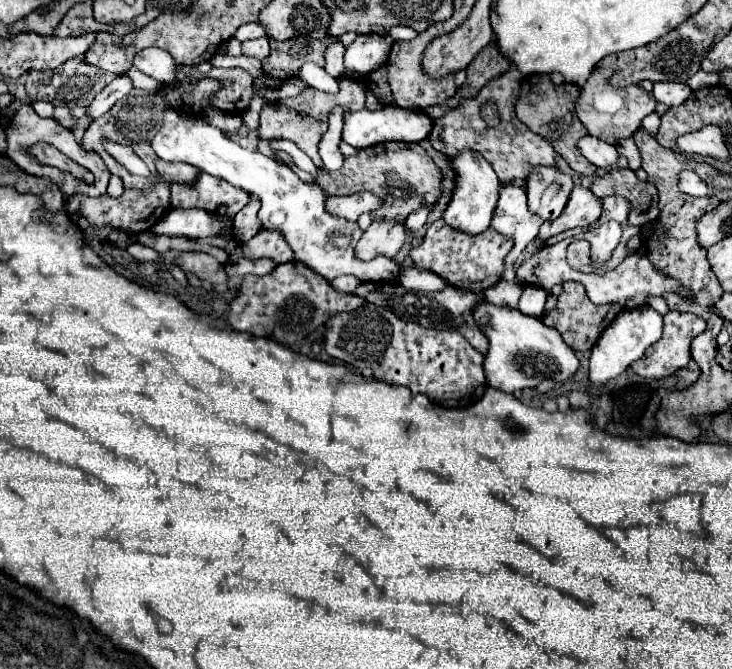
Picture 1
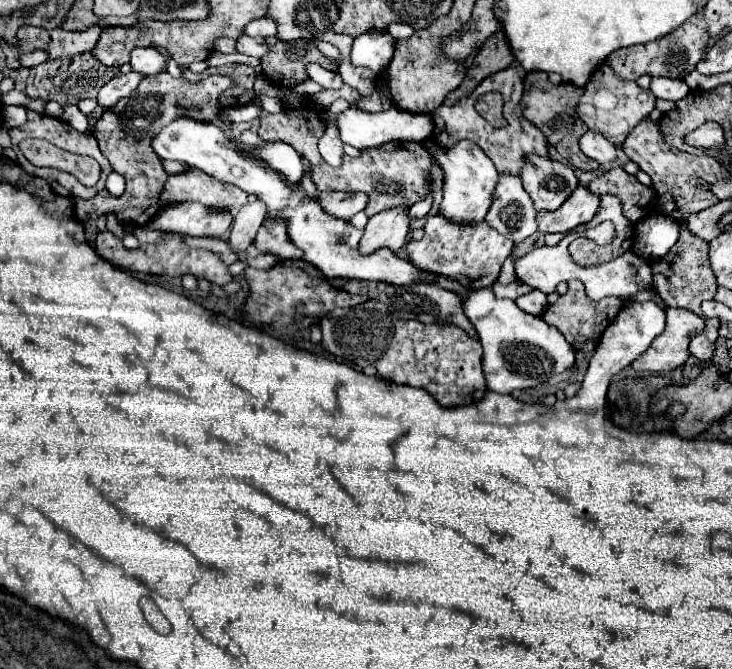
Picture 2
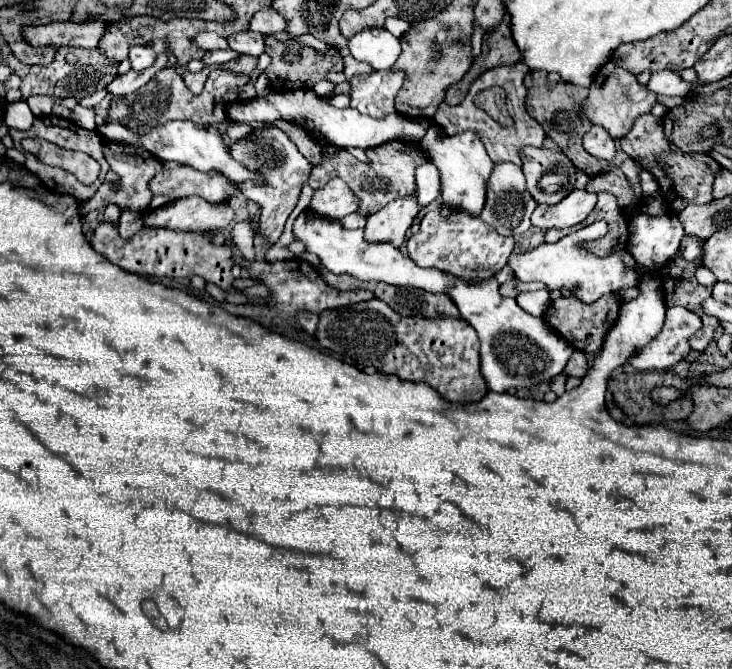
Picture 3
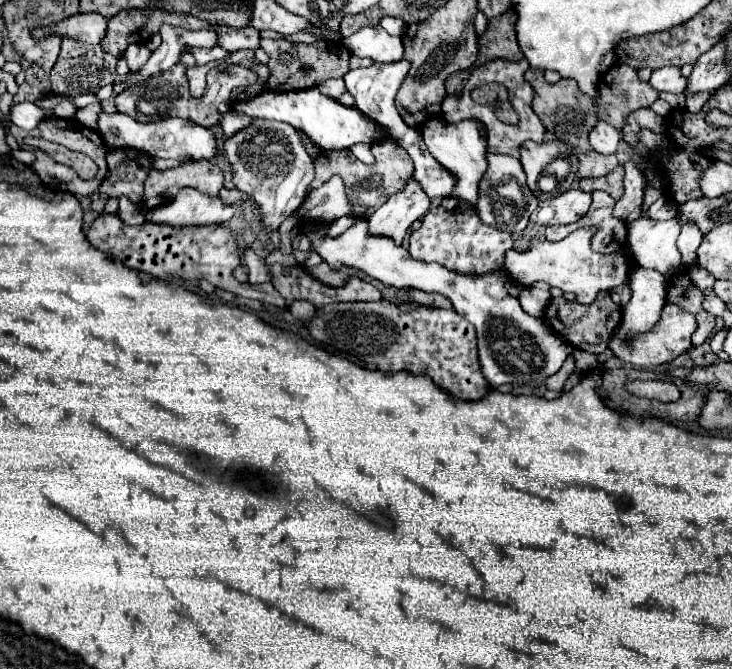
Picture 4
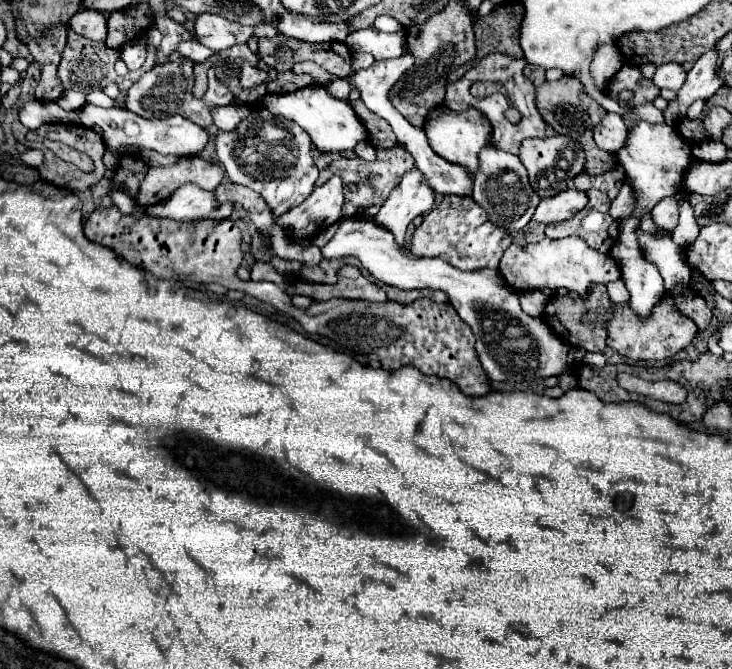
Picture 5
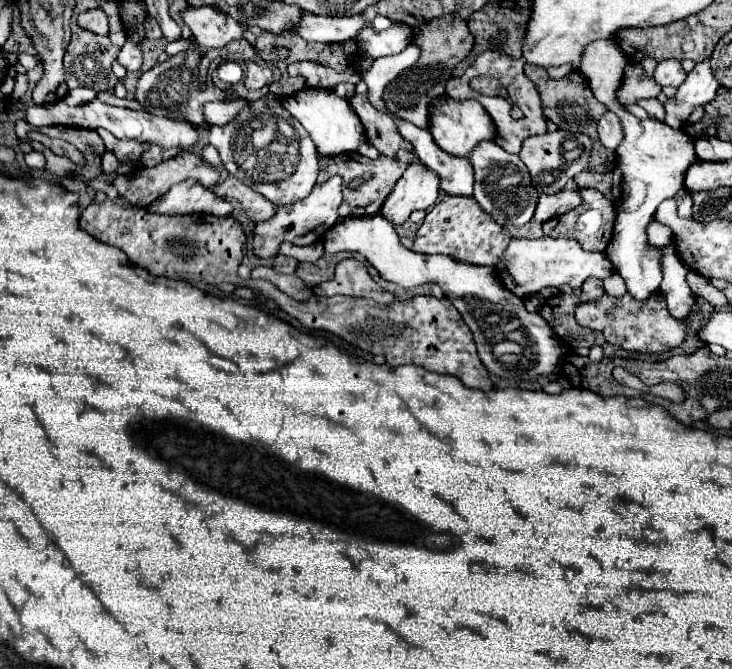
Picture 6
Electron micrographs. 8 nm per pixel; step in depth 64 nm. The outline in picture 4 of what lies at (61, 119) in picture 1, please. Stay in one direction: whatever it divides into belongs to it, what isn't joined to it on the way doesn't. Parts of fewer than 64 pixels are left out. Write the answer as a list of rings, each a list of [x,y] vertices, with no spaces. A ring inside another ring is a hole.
[[[88,104],[86,108],[80,108],[80,110],[76,110],[74,118],[76,118],[80,124],[84,124],[86,128],[90,128],[90,130],[96,130],[98,112],[100,112],[100,106],[98,106],[98,104]]]

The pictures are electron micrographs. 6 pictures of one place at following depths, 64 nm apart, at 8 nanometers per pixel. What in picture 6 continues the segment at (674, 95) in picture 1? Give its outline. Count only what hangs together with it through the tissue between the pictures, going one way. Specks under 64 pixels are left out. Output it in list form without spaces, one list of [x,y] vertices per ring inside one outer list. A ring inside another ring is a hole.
[[[664,60],[656,66],[656,72],[654,72],[654,80],[656,84],[660,84],[662,88],[664,86],[674,86],[678,88],[684,80],[686,80],[686,72],[684,68],[680,66],[678,60]]]

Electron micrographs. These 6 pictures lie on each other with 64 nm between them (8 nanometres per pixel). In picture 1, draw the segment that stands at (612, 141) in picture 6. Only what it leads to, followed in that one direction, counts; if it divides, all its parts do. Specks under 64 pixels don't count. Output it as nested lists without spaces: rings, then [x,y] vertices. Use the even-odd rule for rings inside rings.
[[[584,136],[578,142],[578,150],[586,160],[590,160],[596,168],[612,168],[618,160],[618,152],[612,144],[604,144],[602,140],[596,140],[594,136]]]

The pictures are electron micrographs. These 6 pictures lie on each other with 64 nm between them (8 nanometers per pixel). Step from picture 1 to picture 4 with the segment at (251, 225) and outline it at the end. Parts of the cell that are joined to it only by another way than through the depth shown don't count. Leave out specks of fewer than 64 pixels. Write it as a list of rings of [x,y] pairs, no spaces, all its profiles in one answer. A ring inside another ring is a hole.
[[[246,248],[246,252],[244,252],[244,262],[246,262],[246,266],[248,266],[248,282],[250,282],[250,284],[270,282],[272,276],[270,276],[264,260],[258,258],[252,248]]]

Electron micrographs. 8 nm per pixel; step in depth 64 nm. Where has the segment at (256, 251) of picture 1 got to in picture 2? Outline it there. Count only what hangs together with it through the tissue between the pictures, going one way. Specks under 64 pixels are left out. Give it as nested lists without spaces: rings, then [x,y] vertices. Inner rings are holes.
[[[264,220],[254,238],[254,246],[264,254],[274,254],[278,260],[300,258],[300,250],[288,240],[280,220]]]

